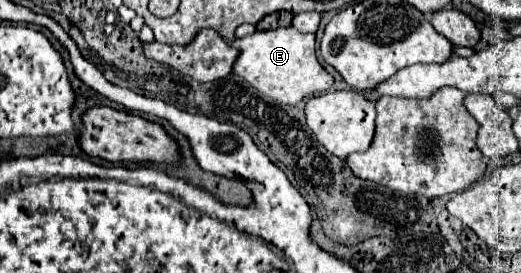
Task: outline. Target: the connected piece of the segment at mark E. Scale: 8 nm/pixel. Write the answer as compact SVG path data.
M292 26L264 32L256 30L244 38L234 38L232 46L240 52L232 72L254 88L278 88L278 98L286 98L286 104L298 104L304 98L326 92L334 84L334 78L316 58L314 34L302 34Z

